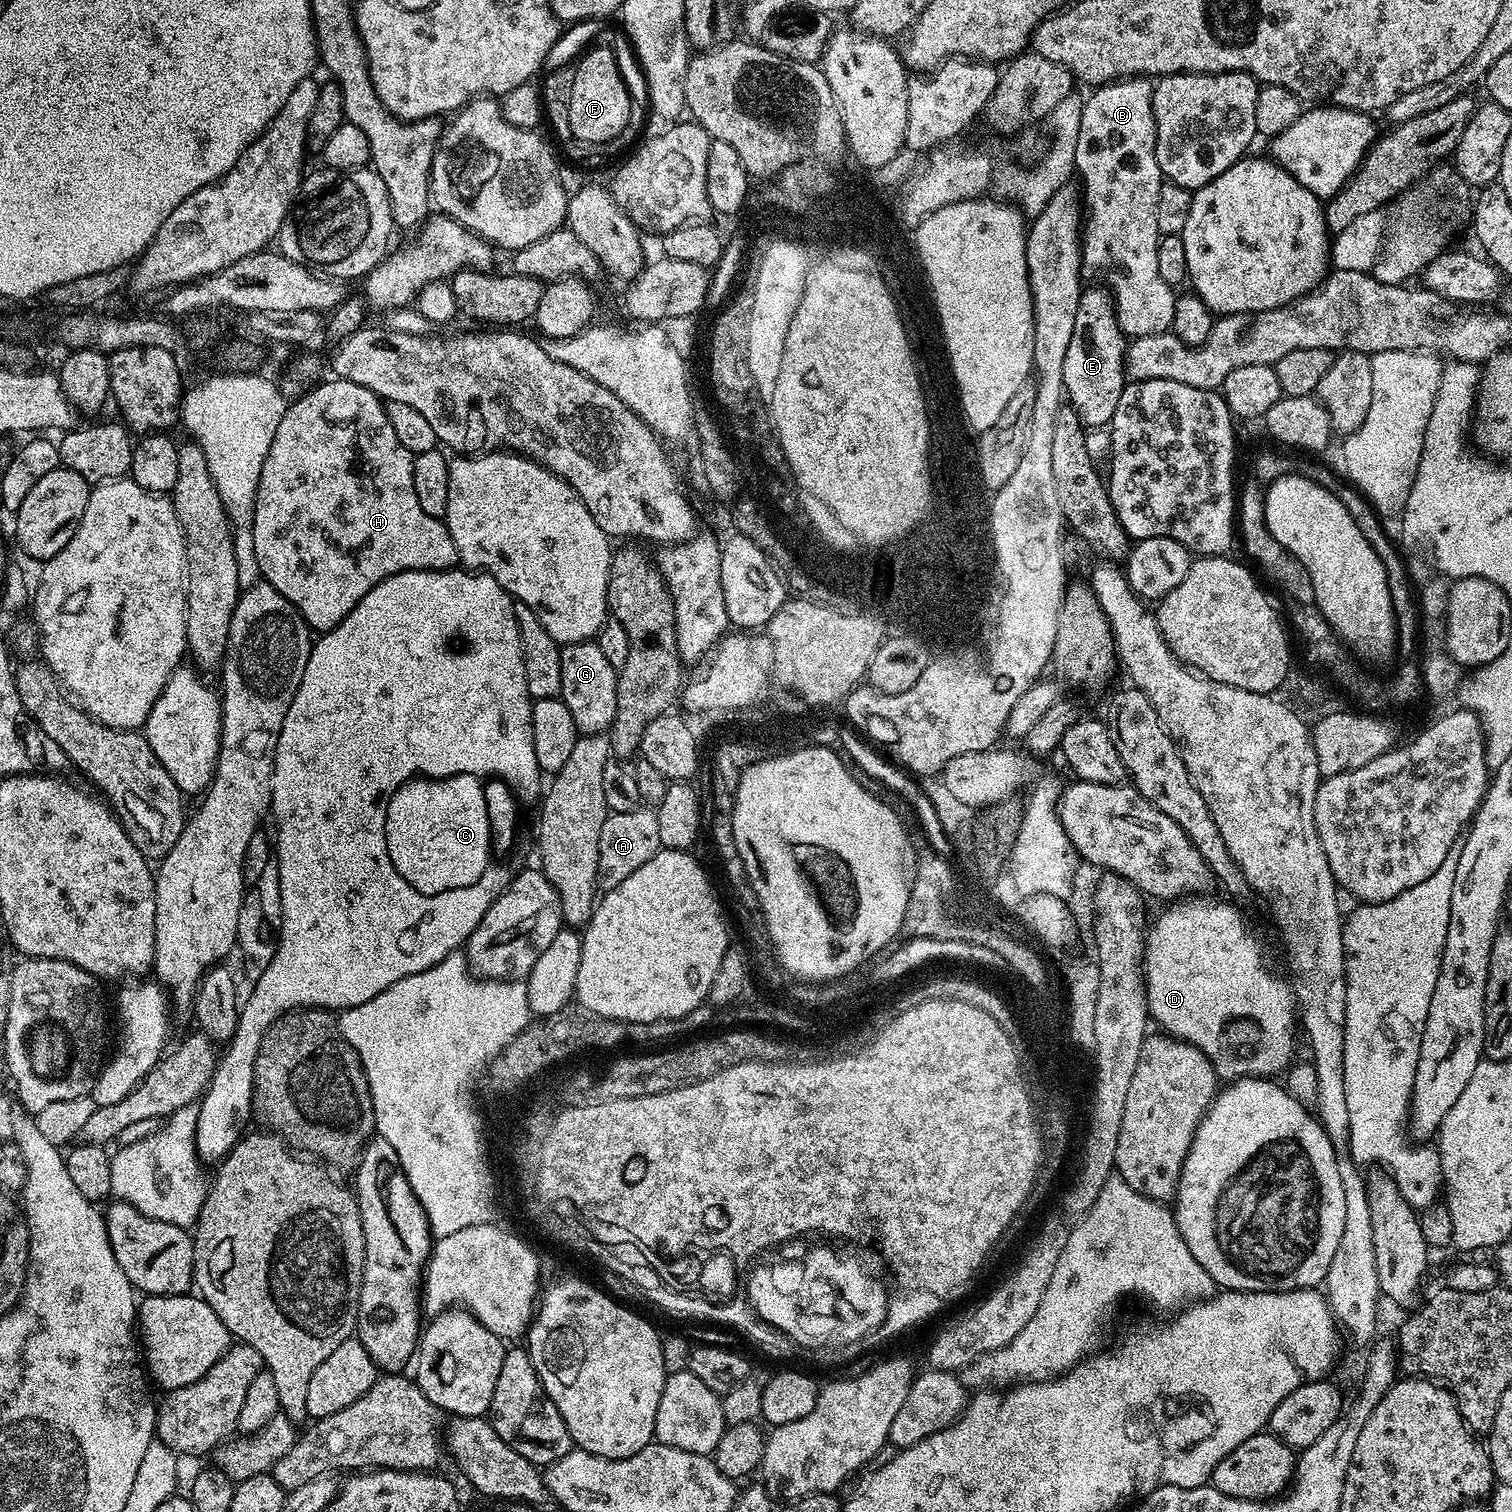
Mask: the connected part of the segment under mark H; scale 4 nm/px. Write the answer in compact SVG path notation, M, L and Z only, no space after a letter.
M325 379L312 391L302 398L291 401L285 407L284 417L282 422L278 422L274 442L266 454L266 462L258 478L256 508L252 512L252 541L261 577L296 607L309 628L320 634L338 626L338 622L342 622L342 618L346 618L346 614L350 614L350 610L354 610L357 602L371 588L378 586L378 582L399 572L442 572L455 569L458 564L454 538L448 532L447 523L441 517L426 514L426 510L422 510L422 505L418 502L418 494L414 494L414 466L412 465L414 453L406 450L398 434L394 434L394 426L390 426L387 407L380 397L366 386L358 386L349 380L331 379Z

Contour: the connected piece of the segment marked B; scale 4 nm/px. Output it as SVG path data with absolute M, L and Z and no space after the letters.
M1121 78L1110 84L1099 85L1095 89L1096 92L1092 97L1084 100L1084 109L1082 110L1082 126L1078 130L1078 146L1076 147L1076 164L1084 164L1084 168L1096 168L1096 172L1088 172L1088 176L1096 176L1096 188L1112 188L1112 184L1100 184L1100 180L1108 180L1108 176L1112 176L1112 172L1108 172L1108 160L1116 160L1116 164L1120 164L1120 168L1124 168L1124 164L1128 164L1128 168L1132 168L1132 224L1124 224L1124 220L1112 220L1112 224L1090 224L1086 220L1082 224L1082 239L1080 241L1080 270L1085 277L1088 276L1094 280L1092 282L1100 282L1096 280L1105 280L1107 287L1110 289L1115 299L1115 309L1117 321L1125 337L1135 338L1138 336L1149 336L1150 334L1158 334L1171 329L1172 319L1174 318L1175 302L1177 293L1174 291L1173 285L1167 284L1162 279L1162 274L1158 274L1158 246L1156 241L1160 239L1161 234L1158 228L1158 196L1159 191L1165 182L1164 175L1160 173L1158 166L1158 158L1156 157L1156 123L1154 122L1154 110L1152 109L1152 89L1153 81L1148 78Z

